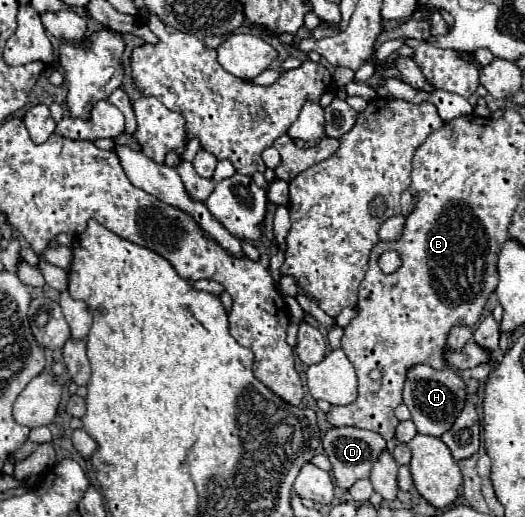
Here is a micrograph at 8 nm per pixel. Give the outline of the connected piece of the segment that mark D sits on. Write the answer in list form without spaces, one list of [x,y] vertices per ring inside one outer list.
[[[343,426],[343,428],[331,428],[329,432],[325,432],[323,448],[333,464],[333,478],[337,482],[337,486],[343,490],[349,490],[349,486],[353,486],[353,482],[369,476],[379,454],[385,450],[385,440],[377,432]]]

